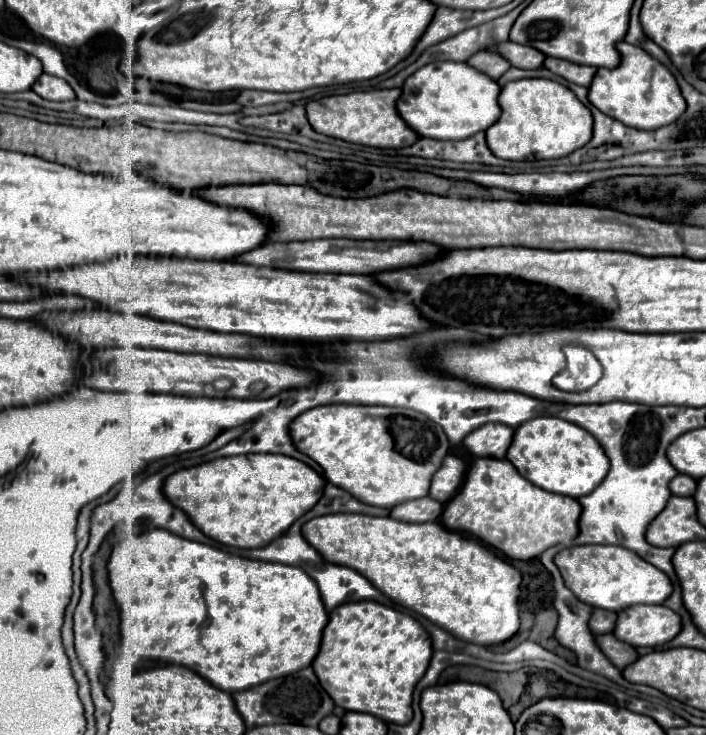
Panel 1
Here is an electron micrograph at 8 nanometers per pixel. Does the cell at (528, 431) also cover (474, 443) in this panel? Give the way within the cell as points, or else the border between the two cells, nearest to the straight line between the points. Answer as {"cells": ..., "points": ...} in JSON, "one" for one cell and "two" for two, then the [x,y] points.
{"cells":"two","points":[[506,458],[509,446],[513,441],[513,434],[515,433],[515,429]]}

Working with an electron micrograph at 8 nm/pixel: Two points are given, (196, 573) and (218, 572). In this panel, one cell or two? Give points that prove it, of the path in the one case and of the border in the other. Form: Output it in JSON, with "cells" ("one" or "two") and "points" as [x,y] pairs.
{"cells":"one","points":[[207,572]]}

